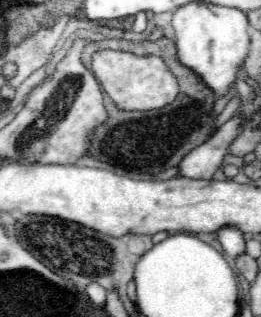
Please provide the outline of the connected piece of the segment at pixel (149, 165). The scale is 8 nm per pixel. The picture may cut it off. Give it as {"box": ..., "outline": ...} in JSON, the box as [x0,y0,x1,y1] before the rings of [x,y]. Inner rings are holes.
{"box":[84,37,216,175],"outline":[[[162,37],[158,41],[142,41],[142,43],[132,43],[126,39],[104,39],[104,41],[94,41],[86,45],[84,51],[96,51],[96,49],[120,49],[120,51],[132,51],[136,55],[158,55],[166,61],[166,65],[176,73],[176,79],[180,83],[180,97],[174,107],[164,107],[158,111],[122,111],[114,107],[110,111],[110,117],[96,133],[92,135],[92,147],[88,155],[96,155],[96,159],[118,165],[126,171],[136,171],[136,173],[146,173],[146,175],[156,175],[162,173],[170,167],[176,167],[182,157],[186,157],[194,147],[202,145],[208,141],[214,133],[214,101],[216,95],[210,87],[204,85],[204,81],[188,67],[184,67],[176,59],[176,45],[172,39]]]}

